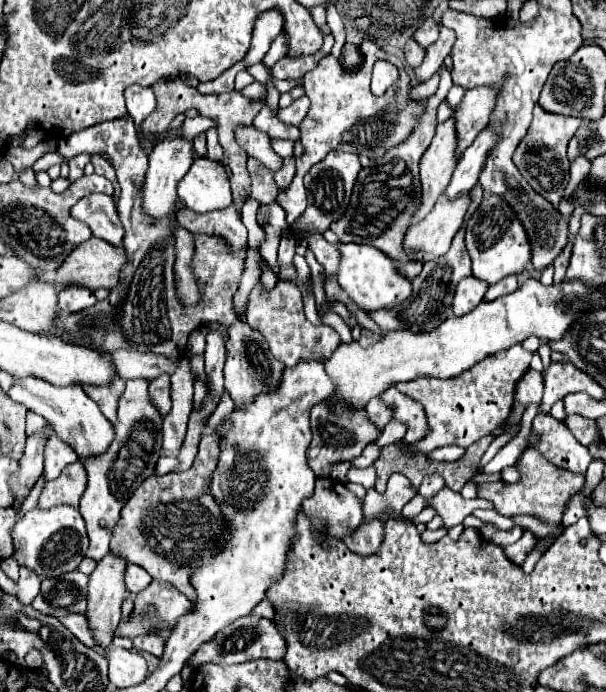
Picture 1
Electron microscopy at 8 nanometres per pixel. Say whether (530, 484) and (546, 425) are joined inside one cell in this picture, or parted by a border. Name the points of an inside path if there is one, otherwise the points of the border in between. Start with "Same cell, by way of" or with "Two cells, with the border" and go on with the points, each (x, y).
Two cells, with the border (535, 447), (540, 451), (540, 454), (543, 457), (545, 457), (547, 461), (550, 461), (554, 466), (560, 467), (561, 469), (573, 473), (584, 474)

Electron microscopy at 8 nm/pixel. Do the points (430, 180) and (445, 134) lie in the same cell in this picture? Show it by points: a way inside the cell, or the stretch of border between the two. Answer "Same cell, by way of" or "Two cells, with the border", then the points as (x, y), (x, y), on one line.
Same cell, by way of (442, 157)

